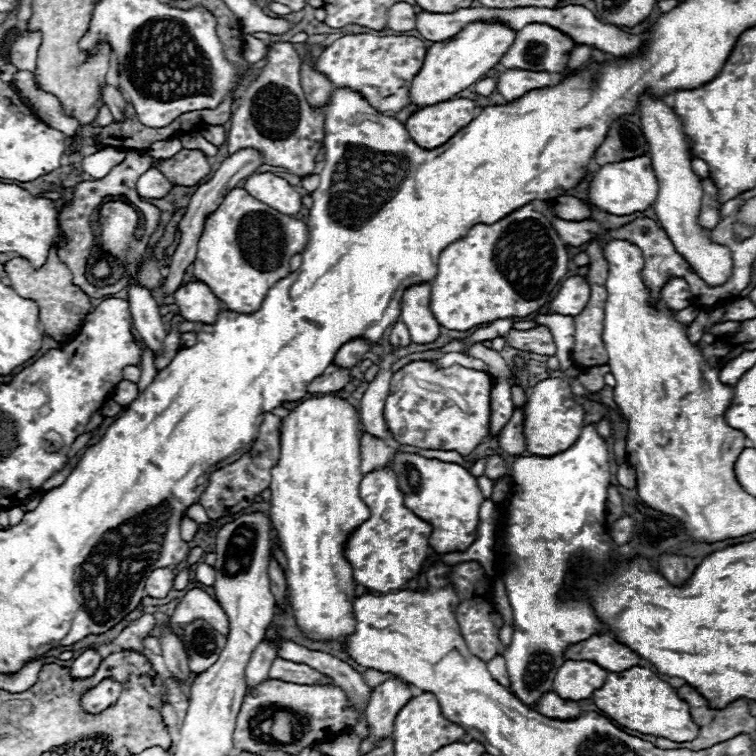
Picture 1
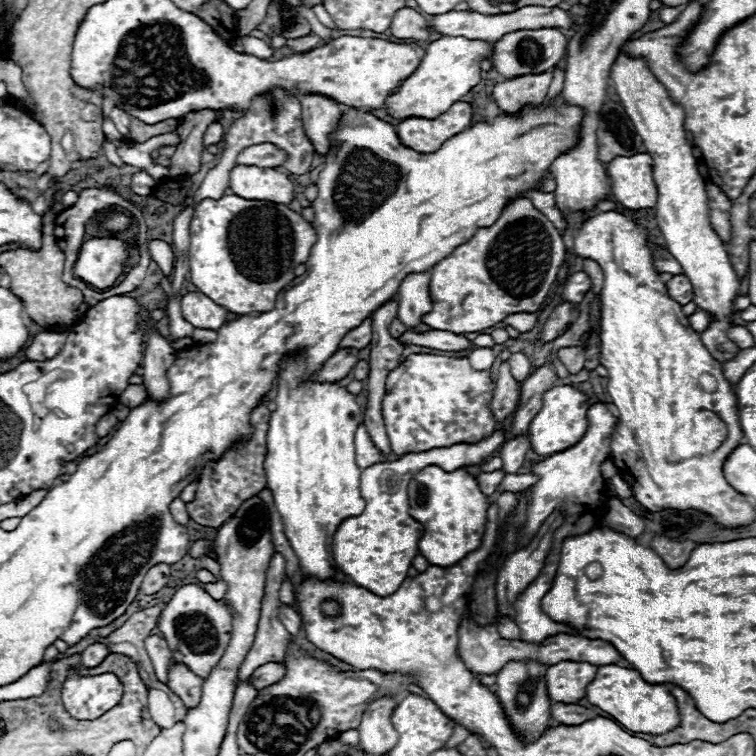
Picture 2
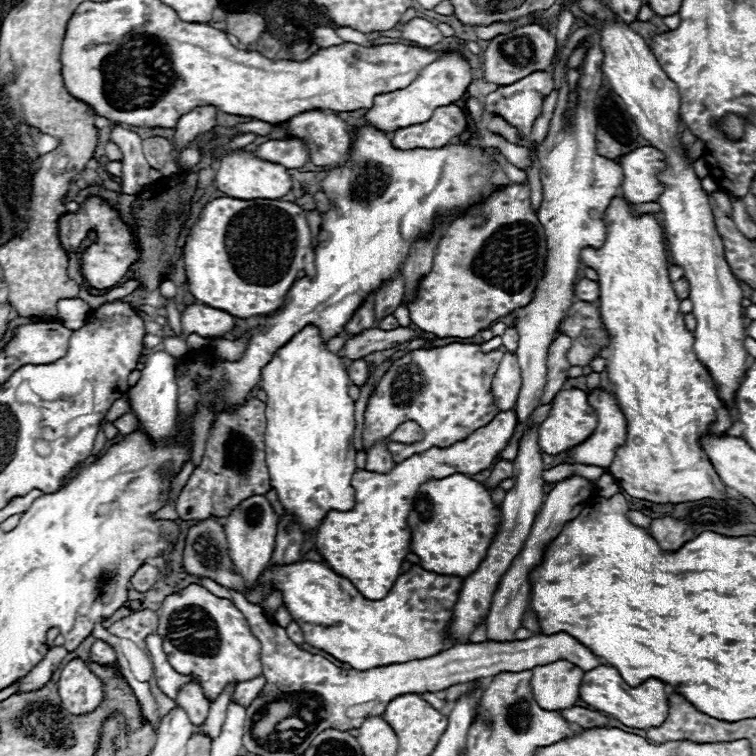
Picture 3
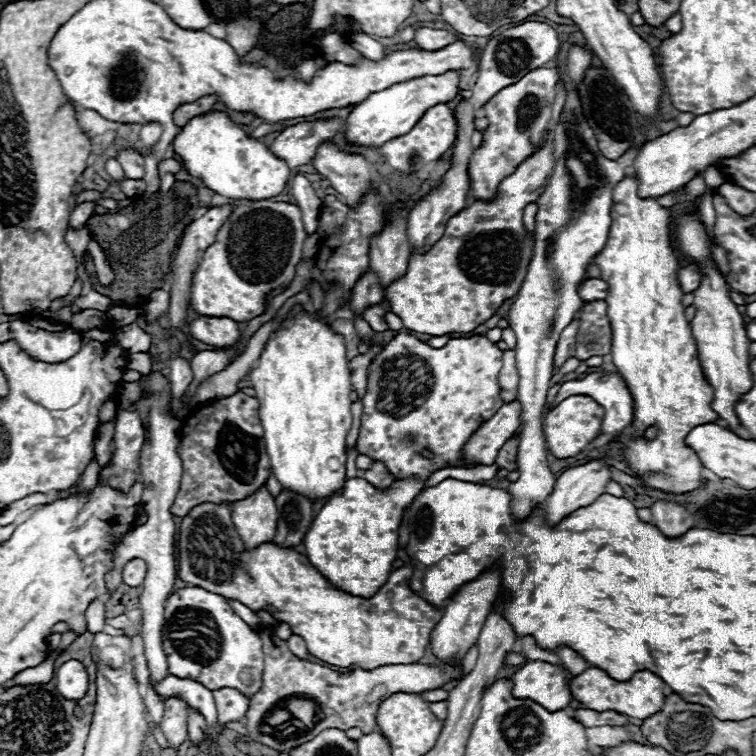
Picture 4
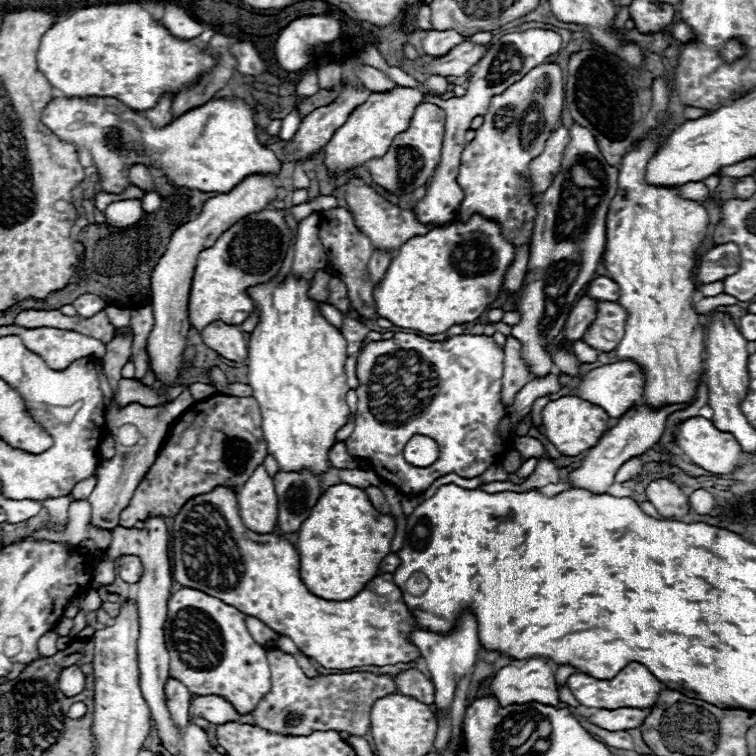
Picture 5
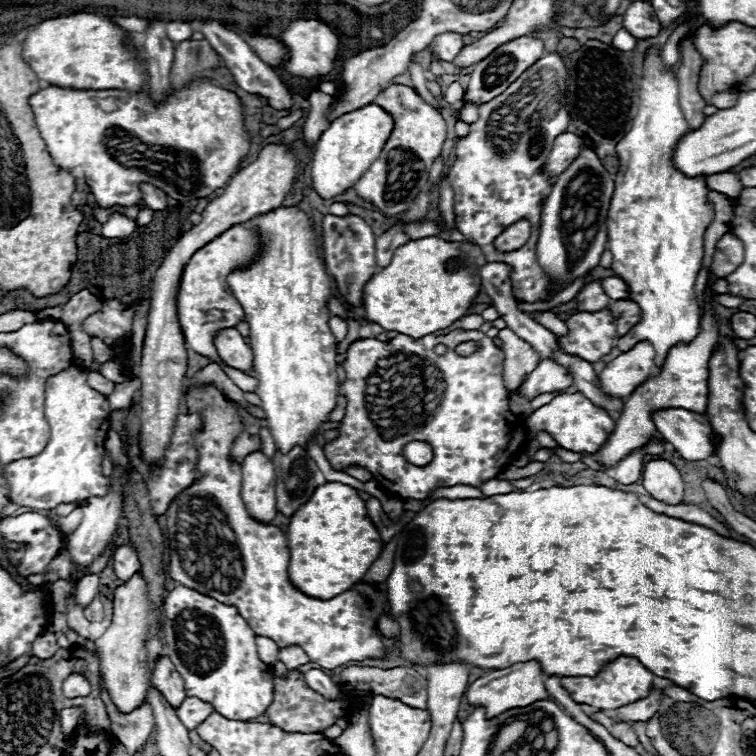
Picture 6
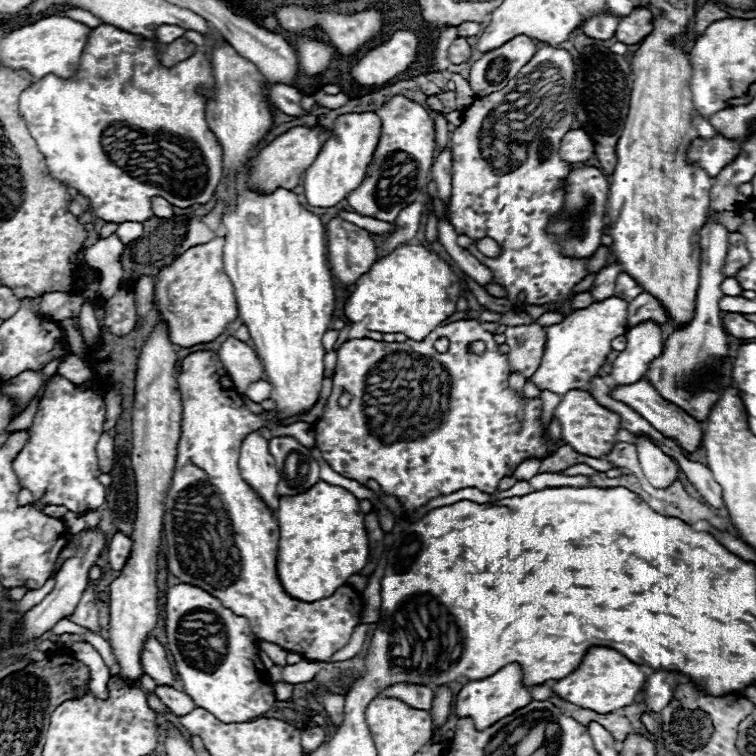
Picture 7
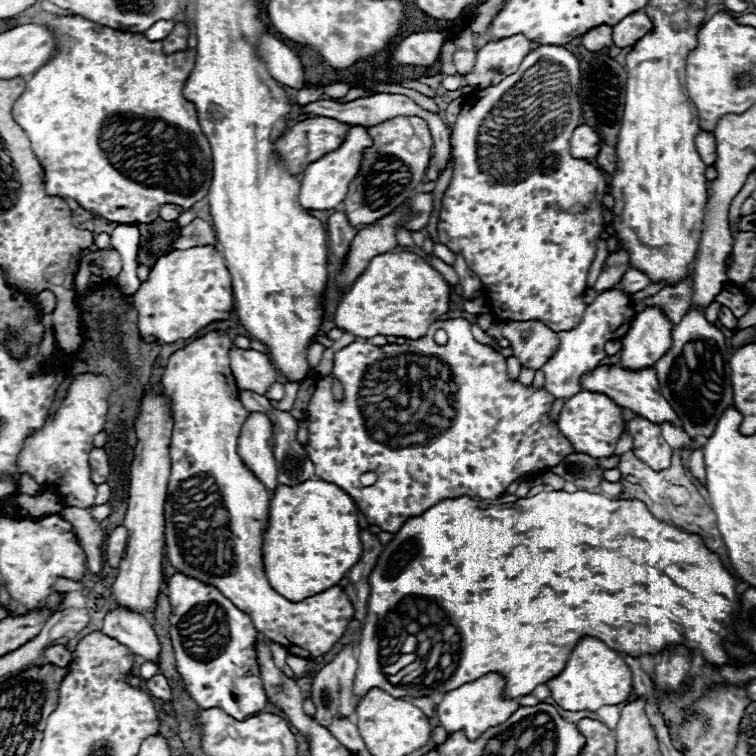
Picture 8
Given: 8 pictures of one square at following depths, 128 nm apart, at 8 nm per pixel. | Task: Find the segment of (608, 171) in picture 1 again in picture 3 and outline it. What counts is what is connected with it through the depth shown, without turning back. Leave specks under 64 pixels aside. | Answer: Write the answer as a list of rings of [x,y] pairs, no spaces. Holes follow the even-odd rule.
[[[652,146],[636,148],[630,154],[618,158],[622,166],[622,196],[630,204],[654,202],[658,200],[664,186],[656,180],[656,176],[664,170],[664,156]]]

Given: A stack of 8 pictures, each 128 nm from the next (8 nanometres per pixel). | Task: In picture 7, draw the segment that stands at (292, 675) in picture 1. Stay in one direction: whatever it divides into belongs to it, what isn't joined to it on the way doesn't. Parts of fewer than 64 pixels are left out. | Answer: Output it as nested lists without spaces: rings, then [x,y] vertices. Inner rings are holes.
[[[156,688],[156,696],[176,714],[176,716],[186,716],[186,714],[190,714],[194,708],[196,708],[196,704],[194,704],[194,700],[186,694],[186,692],[182,692],[182,690],[176,690],[176,688]]]

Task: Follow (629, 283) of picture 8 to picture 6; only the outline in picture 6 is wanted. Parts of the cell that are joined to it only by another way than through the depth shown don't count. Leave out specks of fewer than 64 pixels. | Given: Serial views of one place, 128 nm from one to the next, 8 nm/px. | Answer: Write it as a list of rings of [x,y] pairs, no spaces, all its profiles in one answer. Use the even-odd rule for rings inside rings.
[[[618,276],[604,278],[602,280],[602,288],[604,288],[606,296],[612,298],[612,300],[624,300],[624,298],[628,298],[628,286]]]

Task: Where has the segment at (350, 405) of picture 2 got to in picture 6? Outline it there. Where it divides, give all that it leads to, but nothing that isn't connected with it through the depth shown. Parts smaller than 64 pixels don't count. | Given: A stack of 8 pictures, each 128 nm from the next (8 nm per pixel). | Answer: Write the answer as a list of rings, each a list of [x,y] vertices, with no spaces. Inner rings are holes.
[[[280,206],[268,214],[248,220],[246,224],[256,224],[256,228],[264,232],[264,252],[250,268],[230,274],[228,286],[246,312],[244,320],[250,324],[248,338],[254,352],[252,374],[258,378],[256,394],[262,400],[260,408],[266,414],[266,428],[274,438],[276,450],[288,454],[294,446],[308,446],[308,440],[318,434],[320,424],[328,422],[328,414],[336,408],[336,400],[340,396],[340,382],[336,376],[338,340],[328,328],[330,312],[326,308],[326,302],[332,296],[332,278],[326,274],[314,230],[310,228],[306,214],[298,208]]]

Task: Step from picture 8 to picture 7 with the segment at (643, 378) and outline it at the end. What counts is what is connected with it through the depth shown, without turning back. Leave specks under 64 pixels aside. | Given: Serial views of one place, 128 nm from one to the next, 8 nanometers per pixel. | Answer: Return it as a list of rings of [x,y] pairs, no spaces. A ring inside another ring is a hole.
[[[644,380],[636,382],[636,384],[628,384],[628,386],[616,386],[612,388],[612,396],[624,404],[628,404],[632,410],[636,410],[642,418],[646,418],[658,432],[662,432],[666,438],[678,442],[678,446],[682,446],[686,452],[694,452],[700,446],[700,438],[702,438],[702,424],[692,418],[690,414],[686,414],[682,408],[678,408],[676,404],[660,398],[660,394]]]

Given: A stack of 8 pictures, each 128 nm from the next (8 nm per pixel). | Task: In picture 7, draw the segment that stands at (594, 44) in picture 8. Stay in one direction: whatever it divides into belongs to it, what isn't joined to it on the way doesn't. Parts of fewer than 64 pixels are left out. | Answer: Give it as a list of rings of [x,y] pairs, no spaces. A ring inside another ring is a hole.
[[[596,14],[590,20],[586,20],[582,24],[582,32],[588,34],[590,38],[598,38],[598,40],[608,40],[614,36],[616,26],[618,26],[618,16],[610,16],[610,14]]]

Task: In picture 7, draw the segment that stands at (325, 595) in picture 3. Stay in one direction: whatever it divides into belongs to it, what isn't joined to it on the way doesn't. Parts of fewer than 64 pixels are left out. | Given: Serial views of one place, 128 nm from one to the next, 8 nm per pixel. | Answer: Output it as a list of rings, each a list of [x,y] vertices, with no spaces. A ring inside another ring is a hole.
[[[194,352],[182,360],[182,370],[178,376],[178,388],[182,394],[182,436],[178,442],[178,458],[172,476],[172,488],[166,494],[164,510],[164,534],[168,542],[168,570],[186,584],[198,586],[208,594],[216,596],[226,608],[234,610],[238,616],[248,618],[252,632],[266,642],[274,642],[284,650],[300,654],[304,660],[330,662],[330,656],[344,648],[362,620],[364,600],[352,586],[340,586],[324,602],[302,602],[286,594],[278,570],[278,542],[280,530],[276,516],[266,508],[266,504],[256,496],[256,492],[242,480],[238,470],[240,446],[244,438],[262,428],[264,420],[248,412],[236,392],[232,380],[224,372],[218,354]]]

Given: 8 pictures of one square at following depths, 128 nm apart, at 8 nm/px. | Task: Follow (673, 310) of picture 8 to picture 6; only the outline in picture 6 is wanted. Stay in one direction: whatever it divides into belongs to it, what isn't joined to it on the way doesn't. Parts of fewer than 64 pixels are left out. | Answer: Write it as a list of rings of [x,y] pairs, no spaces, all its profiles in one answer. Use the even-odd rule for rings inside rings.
[[[618,300],[606,306],[616,322],[616,332],[618,336],[624,336],[632,326],[636,326],[640,322],[640,308],[636,302],[632,300]]]

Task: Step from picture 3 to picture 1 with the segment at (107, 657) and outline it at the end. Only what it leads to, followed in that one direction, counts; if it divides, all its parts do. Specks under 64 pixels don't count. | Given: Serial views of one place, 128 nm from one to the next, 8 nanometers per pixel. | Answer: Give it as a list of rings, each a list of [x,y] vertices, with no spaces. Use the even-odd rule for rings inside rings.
[[[86,650],[70,666],[70,676],[72,678],[88,678],[88,676],[92,676],[96,672],[100,662],[102,662],[102,658],[100,658],[100,654],[96,650]]]

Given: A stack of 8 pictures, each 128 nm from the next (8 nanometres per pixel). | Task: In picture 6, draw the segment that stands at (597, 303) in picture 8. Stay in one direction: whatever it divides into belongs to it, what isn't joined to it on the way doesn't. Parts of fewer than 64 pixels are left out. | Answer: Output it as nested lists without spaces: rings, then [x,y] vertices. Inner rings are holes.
[[[600,310],[594,314],[588,314],[588,312],[574,314],[566,320],[566,326],[570,328],[570,334],[566,338],[558,336],[558,344],[566,354],[574,354],[586,362],[596,362],[616,346],[616,338],[618,338],[616,326],[614,326],[614,318],[608,310]],[[542,360],[520,386],[520,394],[532,400],[540,394],[562,392],[568,386],[572,386],[572,376],[566,372],[566,368],[562,368],[554,360]]]

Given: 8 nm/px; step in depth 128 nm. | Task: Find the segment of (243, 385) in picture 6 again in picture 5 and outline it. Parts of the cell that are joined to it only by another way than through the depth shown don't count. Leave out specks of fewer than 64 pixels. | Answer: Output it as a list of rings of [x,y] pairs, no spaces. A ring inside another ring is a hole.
[[[318,196],[312,202],[304,202],[286,210],[264,208],[232,224],[216,240],[214,246],[202,250],[198,256],[188,302],[190,324],[200,332],[214,320],[222,320],[226,324],[242,324],[246,318],[250,318],[250,314],[254,312],[254,300],[248,296],[246,290],[250,286],[258,286],[272,280],[280,272],[286,252],[290,248],[292,230],[286,224],[286,216],[292,214],[296,222],[300,222],[310,212],[320,212],[338,206],[334,196]]]

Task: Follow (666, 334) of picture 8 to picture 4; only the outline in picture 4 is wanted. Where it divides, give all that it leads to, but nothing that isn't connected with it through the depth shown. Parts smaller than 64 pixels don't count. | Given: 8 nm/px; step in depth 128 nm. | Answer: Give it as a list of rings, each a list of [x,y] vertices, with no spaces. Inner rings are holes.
[[[600,372],[600,374],[588,374],[582,380],[570,380],[564,382],[550,404],[554,408],[568,396],[584,394],[596,400],[604,408],[602,428],[600,434],[608,434],[610,442],[616,442],[624,428],[632,424],[632,396],[628,388],[624,388],[624,380],[616,372]]]

